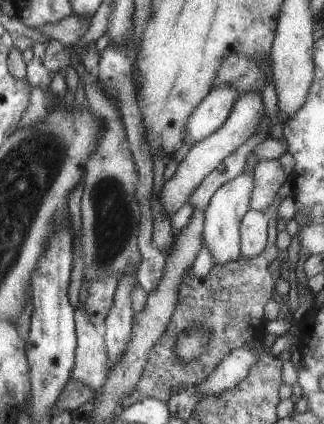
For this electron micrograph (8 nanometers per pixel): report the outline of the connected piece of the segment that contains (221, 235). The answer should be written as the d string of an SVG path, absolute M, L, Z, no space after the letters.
M243 170L241 174L222 184L215 191L215 194L211 195L209 202L204 208L201 238L203 245L205 245L211 253L212 263L214 265L228 263L240 255L239 225L243 215L250 209L249 197L252 188L252 176Z

